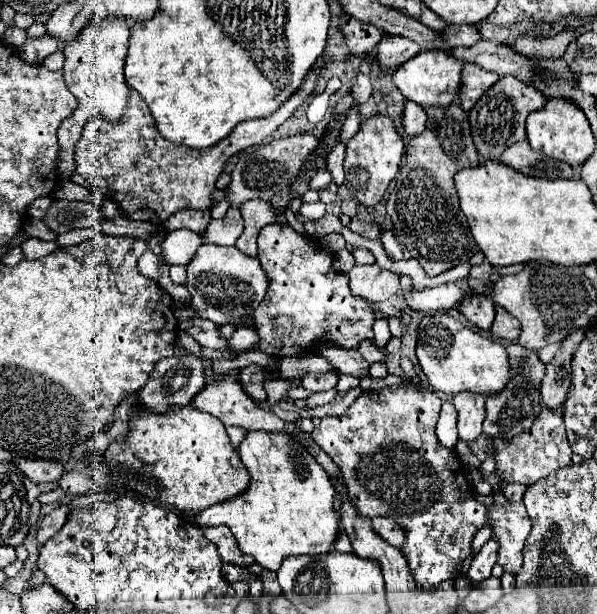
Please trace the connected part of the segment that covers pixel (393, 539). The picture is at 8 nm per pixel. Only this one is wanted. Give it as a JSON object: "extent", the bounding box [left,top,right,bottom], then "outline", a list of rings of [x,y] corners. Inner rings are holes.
{"extent":[373,517,405,547],"outline":[[[377,517],[373,519],[373,529],[393,547],[401,547],[405,541],[405,533],[403,529],[391,519],[391,517]]]}

